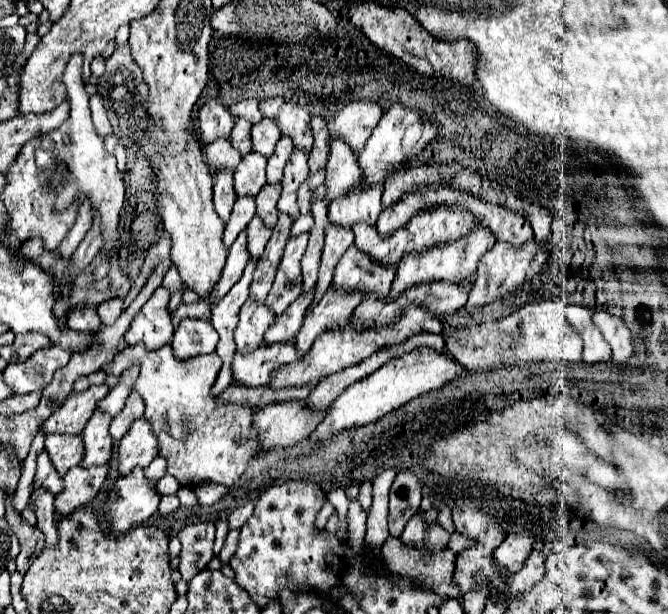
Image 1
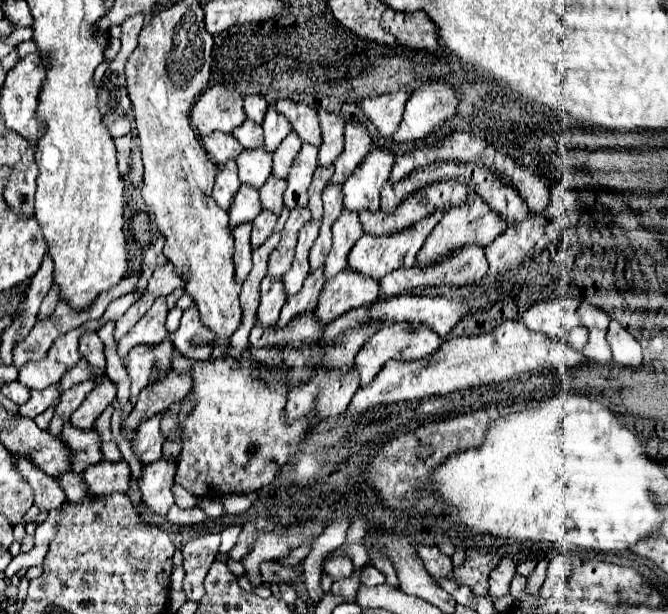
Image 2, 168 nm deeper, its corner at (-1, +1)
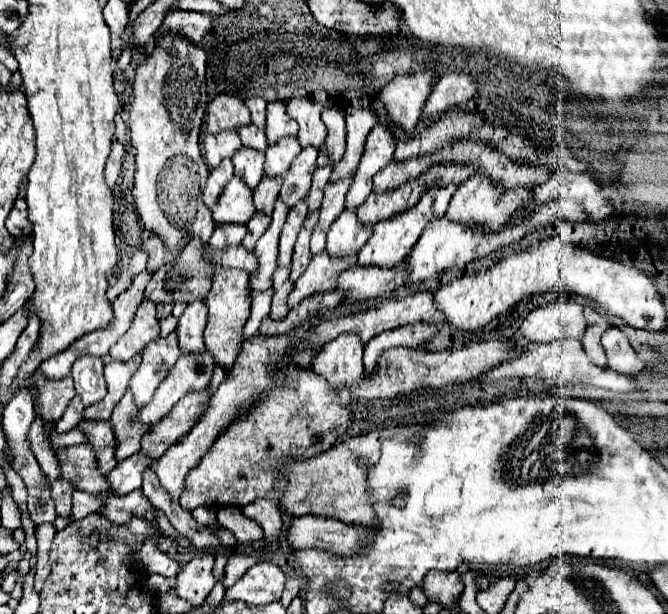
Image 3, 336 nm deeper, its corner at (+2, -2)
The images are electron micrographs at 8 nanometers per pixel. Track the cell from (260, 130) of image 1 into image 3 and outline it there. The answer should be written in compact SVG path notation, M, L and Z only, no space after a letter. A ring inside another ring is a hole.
M269 102L267 104L267 140L269 144L297 134L297 122L287 114L287 108L283 102Z

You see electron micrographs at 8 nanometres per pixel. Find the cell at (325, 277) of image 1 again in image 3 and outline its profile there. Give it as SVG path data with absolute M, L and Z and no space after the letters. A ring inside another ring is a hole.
M347 208L339 214L337 222L333 222L327 232L327 252L335 258L351 256L361 250L361 246L371 238L373 228L361 224L357 220L355 208Z

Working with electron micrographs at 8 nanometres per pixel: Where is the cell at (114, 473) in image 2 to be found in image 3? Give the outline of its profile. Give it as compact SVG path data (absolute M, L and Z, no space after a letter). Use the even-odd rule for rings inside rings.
M141 452L123 460L113 472L107 474L109 484L113 486L113 492L117 496L125 496L133 490L139 490L143 484L143 472L147 468L151 468L151 464L153 464L153 460Z

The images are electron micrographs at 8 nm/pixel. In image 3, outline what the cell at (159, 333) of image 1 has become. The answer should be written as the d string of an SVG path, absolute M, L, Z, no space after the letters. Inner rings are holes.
M143 300L133 314L129 330L111 346L113 360L129 360L139 354L151 340L159 338L159 322L155 316L155 302Z

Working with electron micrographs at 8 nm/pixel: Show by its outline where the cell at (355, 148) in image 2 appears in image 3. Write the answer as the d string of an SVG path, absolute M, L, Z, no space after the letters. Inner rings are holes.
M355 110L353 114L347 114L347 150L341 162L333 166L331 174L333 182L347 178L357 170L365 148L365 138L375 124L377 124L377 114L373 110Z

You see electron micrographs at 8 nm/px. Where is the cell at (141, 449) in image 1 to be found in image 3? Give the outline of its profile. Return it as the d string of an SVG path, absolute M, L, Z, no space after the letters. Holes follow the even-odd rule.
M207 390L189 392L187 396L183 396L171 410L171 414L167 414L159 424L151 426L151 432L143 438L141 452L149 454L149 458L153 460L163 456L169 446L177 444L181 438L189 434L189 430L197 424L207 406L209 406Z

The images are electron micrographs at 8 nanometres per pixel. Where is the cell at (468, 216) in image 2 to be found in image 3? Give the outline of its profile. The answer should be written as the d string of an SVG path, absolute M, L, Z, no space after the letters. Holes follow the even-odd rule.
M483 172L473 174L473 178L467 178L463 184L459 184L457 192L451 198L447 216L449 220L463 222L469 226L485 226L489 230L499 230L503 224L511 218L515 210L519 210L523 204L533 200L533 192L529 188L515 188L515 190L505 190L497 184L493 184L491 178L483 176Z

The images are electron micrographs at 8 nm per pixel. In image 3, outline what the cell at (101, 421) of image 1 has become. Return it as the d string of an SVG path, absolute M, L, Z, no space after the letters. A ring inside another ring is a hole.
M131 390L125 392L121 402L115 406L113 416L111 416L111 426L117 434L117 460L125 460L131 454L137 454L141 450L141 438L151 432L149 424L137 424L139 420L139 408L133 402Z

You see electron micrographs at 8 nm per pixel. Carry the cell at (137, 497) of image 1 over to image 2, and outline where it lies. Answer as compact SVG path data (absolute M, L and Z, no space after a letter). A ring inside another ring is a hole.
M162 457L150 465L142 467L142 475L138 479L138 489L142 493L142 503L154 513L166 517L166 511L174 503L172 483L174 483L176 463Z

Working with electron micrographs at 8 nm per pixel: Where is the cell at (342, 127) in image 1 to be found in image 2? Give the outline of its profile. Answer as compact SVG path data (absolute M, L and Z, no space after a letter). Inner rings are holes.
M406 91L398 93L388 93L372 99L362 99L358 103L362 115L368 117L368 121L376 127L376 131L382 137L392 135L392 129L396 129L396 123L400 123L400 115L404 111L404 103L408 101Z

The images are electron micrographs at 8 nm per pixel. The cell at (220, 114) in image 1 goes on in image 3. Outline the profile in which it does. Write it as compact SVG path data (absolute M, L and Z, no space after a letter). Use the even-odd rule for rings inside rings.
M219 94L213 102L209 102L205 114L207 132L217 134L223 130L235 130L245 124L251 124L251 114L241 98L231 94Z

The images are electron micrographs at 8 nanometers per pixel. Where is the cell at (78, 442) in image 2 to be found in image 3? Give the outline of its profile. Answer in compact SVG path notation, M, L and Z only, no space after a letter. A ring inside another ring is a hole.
M83 420L81 428L87 436L89 436L89 444L93 446L95 454L97 454L97 462L101 466L101 474L109 474L119 462L115 458L115 448L117 448L117 440L113 434L113 428L109 422L99 422L99 420Z

